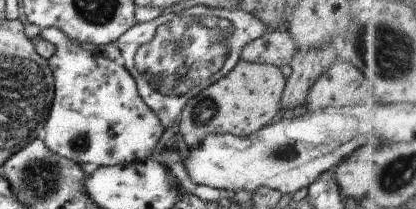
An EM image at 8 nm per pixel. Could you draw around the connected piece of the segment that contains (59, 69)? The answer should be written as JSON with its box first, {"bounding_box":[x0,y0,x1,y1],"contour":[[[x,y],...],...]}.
{"bounding_box":[41,28,165,168],"contour":[[[42,28],[41,37],[55,45],[55,54],[48,60],[54,76],[55,92],[45,121],[43,139],[47,148],[88,168],[142,163],[151,158],[165,128],[159,116],[139,96],[135,78],[125,66],[116,64],[100,52],[83,50],[78,41],[71,40],[59,28]]]}

